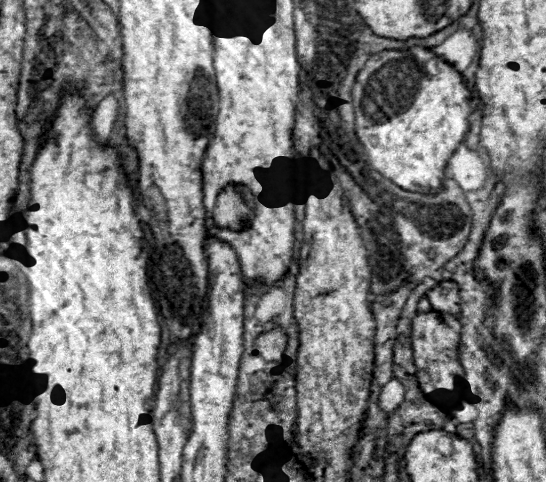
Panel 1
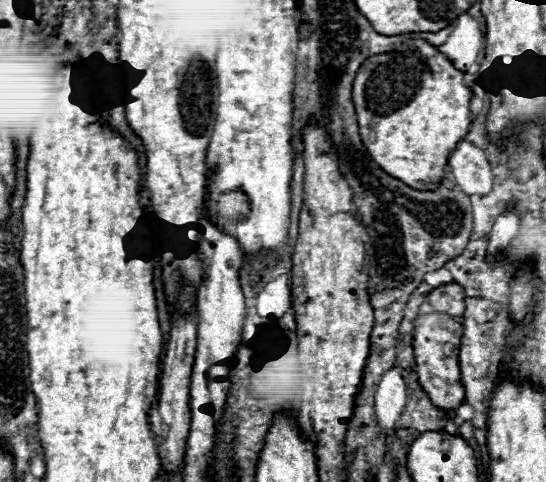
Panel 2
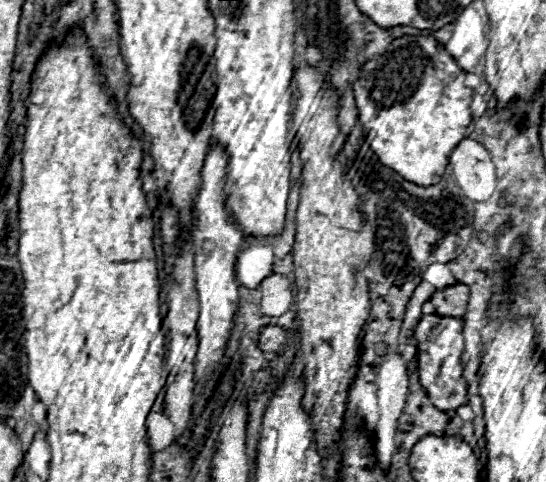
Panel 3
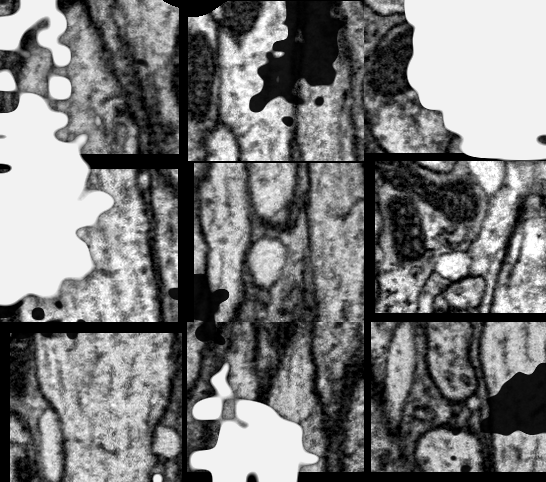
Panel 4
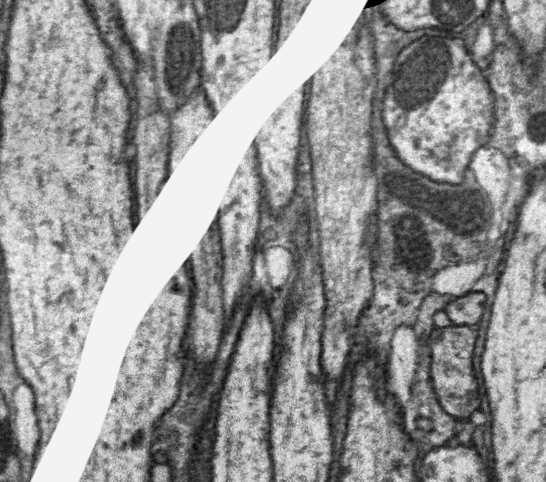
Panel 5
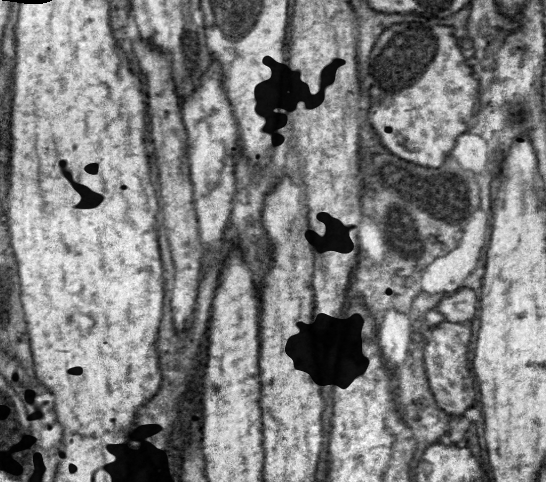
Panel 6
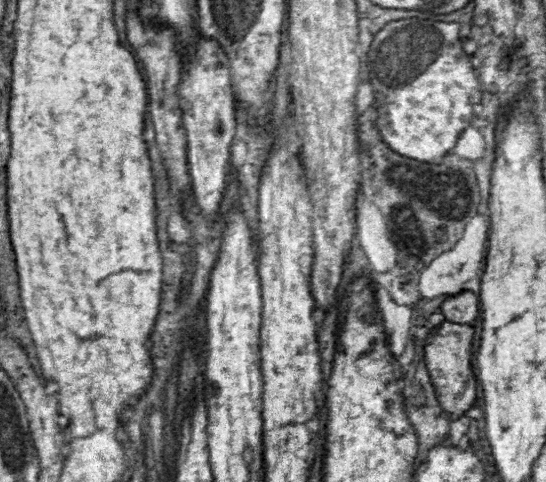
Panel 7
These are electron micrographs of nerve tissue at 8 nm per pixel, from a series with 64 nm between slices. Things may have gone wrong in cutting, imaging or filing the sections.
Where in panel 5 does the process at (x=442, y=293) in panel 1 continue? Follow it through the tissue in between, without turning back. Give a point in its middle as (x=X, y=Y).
(x=468, y=310)

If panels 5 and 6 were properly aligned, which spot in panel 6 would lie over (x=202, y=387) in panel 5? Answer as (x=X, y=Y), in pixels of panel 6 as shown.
(x=186, y=378)

